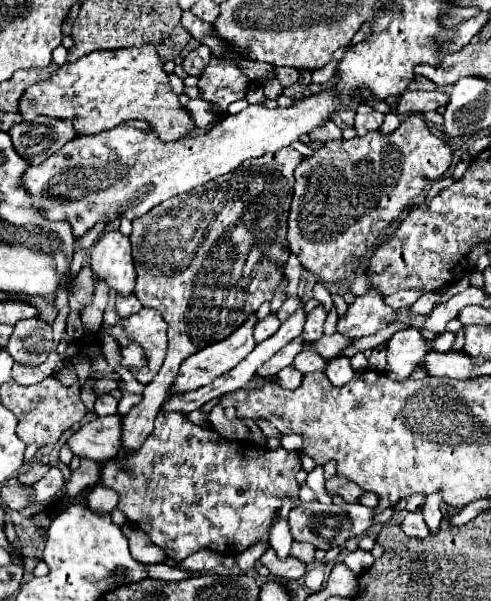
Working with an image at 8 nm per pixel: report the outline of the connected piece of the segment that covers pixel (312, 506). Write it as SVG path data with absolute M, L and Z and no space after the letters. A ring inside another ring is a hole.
M301 501L293 507L289 511L289 525L295 541L313 543L317 549L345 545L351 529L351 521L345 513L325 513L325 505L319 501Z

